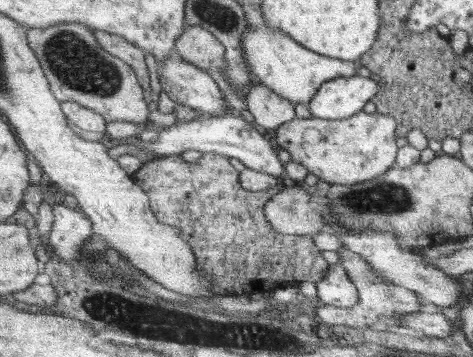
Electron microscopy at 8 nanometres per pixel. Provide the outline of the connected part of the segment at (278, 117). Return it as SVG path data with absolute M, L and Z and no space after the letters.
M261 82L251 84L243 97L261 129L277 130L297 118L295 104Z

